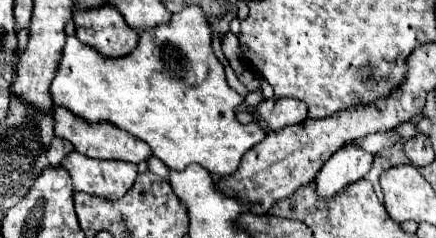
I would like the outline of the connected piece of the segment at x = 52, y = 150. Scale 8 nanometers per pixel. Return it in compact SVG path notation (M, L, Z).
M56 137L56 139L50 143L50 147L48 147L48 151L46 151L46 157L48 157L48 161L50 161L52 165L60 165L60 161L64 159L64 155L70 153L70 151L74 151L72 143L66 141L66 139L58 139L58 137Z

